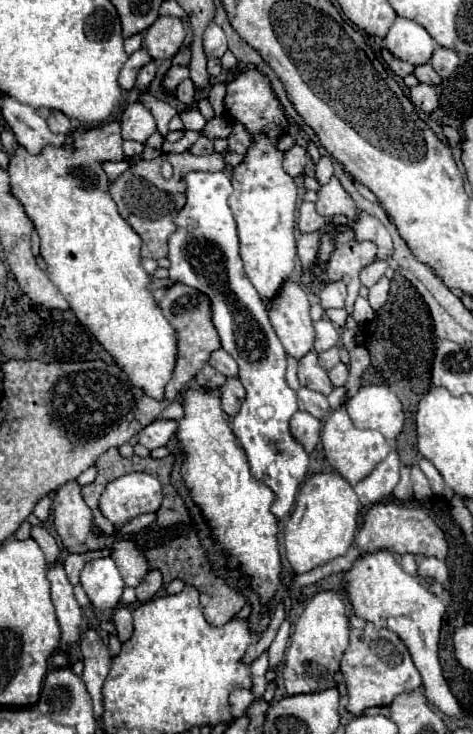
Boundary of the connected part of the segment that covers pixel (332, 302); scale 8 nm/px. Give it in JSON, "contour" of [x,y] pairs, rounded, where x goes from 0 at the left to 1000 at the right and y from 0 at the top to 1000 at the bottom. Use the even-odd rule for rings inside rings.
{"contour":[[[691,384],[687,392],[679,395],[679,417],[691,420],[725,420],[734,403],[734,390],[729,384]]]}

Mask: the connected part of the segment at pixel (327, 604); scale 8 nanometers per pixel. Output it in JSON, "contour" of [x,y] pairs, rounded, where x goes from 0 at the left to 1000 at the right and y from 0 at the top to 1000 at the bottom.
{"contour":[[[670,807],[662,817],[649,823],[641,837],[624,850],[624,864],[615,866],[615,877],[603,891],[598,926],[611,948],[624,946],[670,946],[687,937],[712,937],[708,918],[717,916],[717,905],[729,883],[738,880],[738,842],[729,837],[729,823],[708,807]]]}

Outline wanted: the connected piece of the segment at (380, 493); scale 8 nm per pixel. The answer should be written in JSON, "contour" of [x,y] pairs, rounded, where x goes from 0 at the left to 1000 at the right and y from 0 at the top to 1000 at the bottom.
{"contour":[[[831,613],[772,654],[751,662],[751,673],[759,676],[763,687],[784,689],[822,676],[844,657],[844,638],[844,619]]]}

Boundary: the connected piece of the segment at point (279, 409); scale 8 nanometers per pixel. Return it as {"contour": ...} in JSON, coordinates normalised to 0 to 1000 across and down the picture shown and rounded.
{"contour":[[[400,234],[391,240],[391,251],[395,251],[395,262],[391,262],[395,278],[366,297],[370,316],[353,327],[353,332],[357,332],[357,349],[353,351],[362,357],[362,362],[353,365],[357,368],[357,381],[366,387],[391,387],[391,390],[416,392],[425,401],[442,403],[442,409],[446,409],[446,420],[450,420],[446,436],[450,436],[450,444],[459,447],[467,474],[476,480],[484,480],[493,485],[493,490],[501,490],[505,518],[522,531],[522,540],[510,550],[510,559],[488,572],[493,591],[505,597],[514,613],[522,616],[535,651],[543,651],[552,659],[573,665],[577,673],[581,673],[581,681],[573,687],[573,698],[586,706],[603,706],[603,703],[611,703],[611,698],[624,687],[624,676],[632,670],[636,657],[645,654],[649,635],[653,635],[649,616],[641,613],[641,608],[632,602],[624,602],[624,597],[611,589],[611,572],[628,561],[628,537],[603,523],[603,499],[607,499],[603,474],[590,466],[577,444],[569,441],[560,414],[548,406],[548,398],[535,392],[531,381],[522,379],[522,373],[514,368],[514,357],[510,357],[510,349],[505,349],[501,305],[497,305],[493,289],[480,278],[484,264],[493,262],[488,245],[480,243],[476,234],[455,234],[455,237],[446,237],[446,234]]]}

